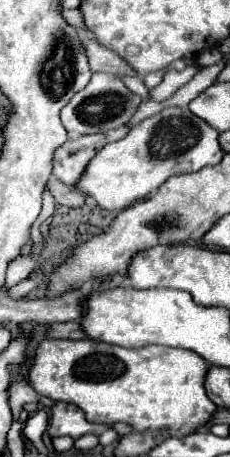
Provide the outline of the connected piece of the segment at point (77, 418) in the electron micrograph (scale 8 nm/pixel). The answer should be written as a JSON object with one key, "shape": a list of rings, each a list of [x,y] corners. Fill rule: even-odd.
{"shape":[[[56,401],[52,405],[52,409],[50,409],[50,429],[48,429],[50,437],[68,435],[72,439],[78,439],[78,437],[88,435],[88,433],[100,437],[108,429],[112,429],[112,427],[86,421],[84,413],[76,405],[70,405],[70,403],[64,403],[64,401]]]}

